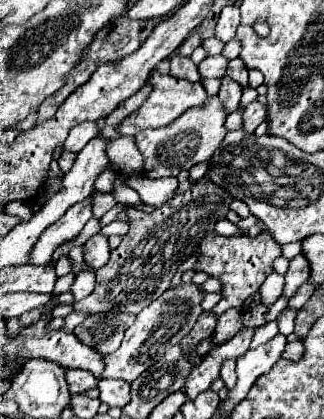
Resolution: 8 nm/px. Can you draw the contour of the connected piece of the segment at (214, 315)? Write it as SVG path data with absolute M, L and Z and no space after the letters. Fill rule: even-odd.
M209 232L201 242L199 246L193 250L197 254L197 264L195 264L195 272L207 272L211 278L217 278L221 282L221 302L209 310L209 312L203 312L193 330L181 340L181 352L183 356L193 364L197 366L203 358L197 354L197 344L205 338L209 338L215 330L215 322L217 318L229 310L229 308L243 308L243 302L253 296L259 286L265 282L265 278L273 272L273 260L277 256L281 256L281 246L273 240L273 236L269 236L269 232L261 232L259 236L247 236L247 234L237 234L237 236L219 236L217 232Z

